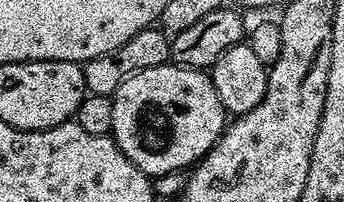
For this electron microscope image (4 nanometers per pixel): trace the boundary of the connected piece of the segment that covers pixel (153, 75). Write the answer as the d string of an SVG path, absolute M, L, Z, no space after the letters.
M169 61L154 69L142 69L120 82L120 88L111 96L111 101L114 105L111 136L125 157L149 177L171 176L172 171L191 168L224 134L224 106L222 101L218 101L211 74L199 67L181 67Z

